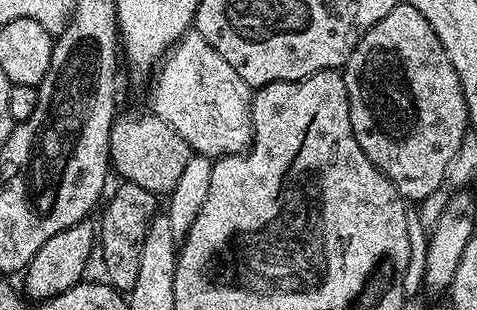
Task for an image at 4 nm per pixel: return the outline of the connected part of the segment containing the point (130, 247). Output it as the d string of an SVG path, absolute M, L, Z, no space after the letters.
M127 181L119 185L121 187L113 193L112 200L104 211L104 220L98 223L98 255L104 258L103 278L117 291L127 293L134 289L134 281L138 281L142 241L158 214L158 197L150 189L142 189L142 185Z

